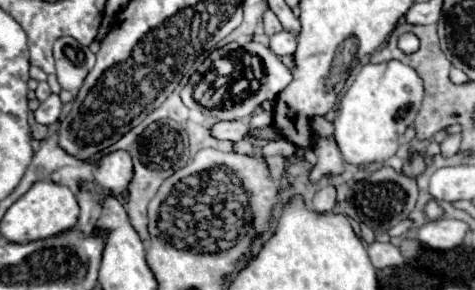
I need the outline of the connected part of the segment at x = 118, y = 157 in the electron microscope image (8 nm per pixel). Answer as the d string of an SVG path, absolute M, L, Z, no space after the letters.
M113 151L101 157L93 171L93 181L101 187L111 189L115 195L127 191L127 183L131 181L131 157L127 151Z

